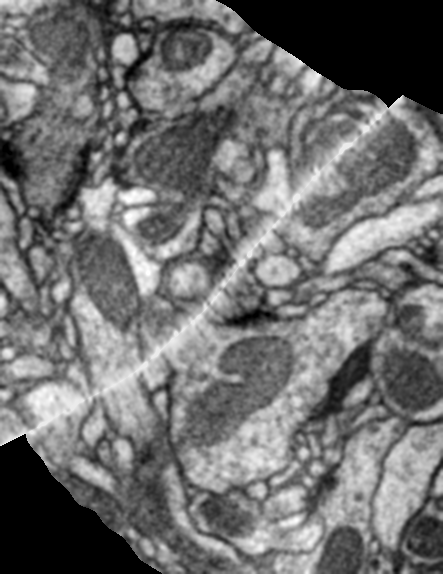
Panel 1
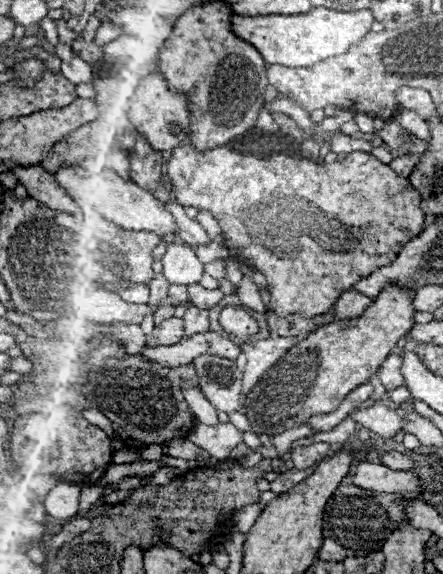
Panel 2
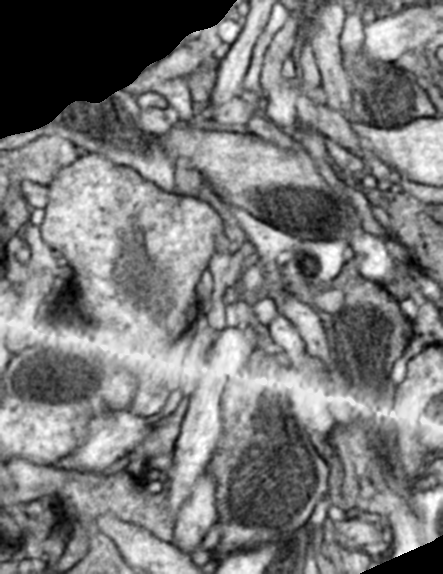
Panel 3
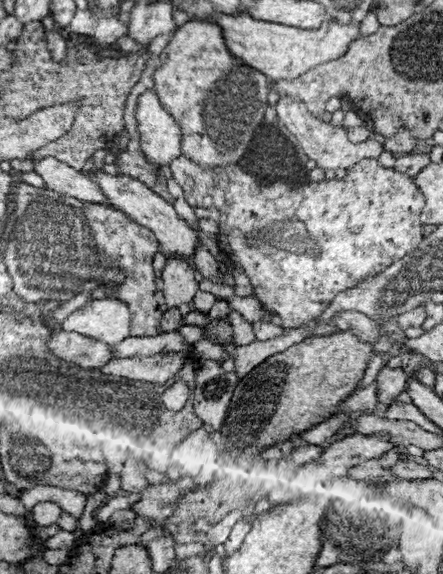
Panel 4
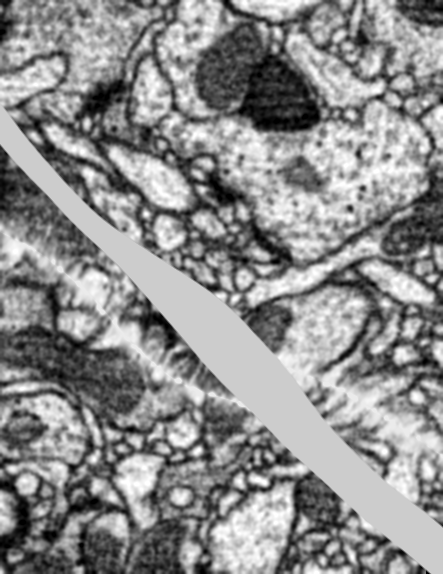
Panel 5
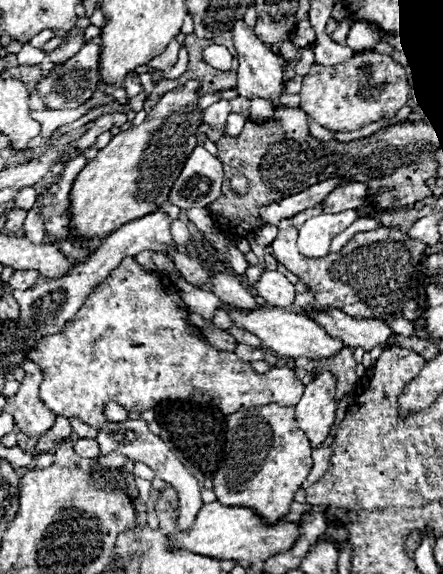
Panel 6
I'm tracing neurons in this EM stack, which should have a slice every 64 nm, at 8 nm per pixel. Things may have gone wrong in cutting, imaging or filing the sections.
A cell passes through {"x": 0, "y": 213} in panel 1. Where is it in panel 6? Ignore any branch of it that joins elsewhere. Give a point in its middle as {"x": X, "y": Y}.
{"x": 145, "y": 12}

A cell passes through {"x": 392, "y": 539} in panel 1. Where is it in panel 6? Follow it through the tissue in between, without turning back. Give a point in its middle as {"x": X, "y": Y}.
{"x": 228, "y": 532}

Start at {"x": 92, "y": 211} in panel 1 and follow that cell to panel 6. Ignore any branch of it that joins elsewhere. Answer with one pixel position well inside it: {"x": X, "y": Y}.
{"x": 215, "y": 116}

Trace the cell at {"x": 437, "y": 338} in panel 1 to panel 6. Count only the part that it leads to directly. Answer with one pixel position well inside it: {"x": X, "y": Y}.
{"x": 316, "y": 406}

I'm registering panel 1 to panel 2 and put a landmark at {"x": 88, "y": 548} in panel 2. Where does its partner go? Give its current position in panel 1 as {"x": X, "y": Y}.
{"x": 78, "y": 46}

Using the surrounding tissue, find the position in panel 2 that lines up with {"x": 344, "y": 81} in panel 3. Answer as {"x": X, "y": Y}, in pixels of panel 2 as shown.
{"x": 381, "y": 489}

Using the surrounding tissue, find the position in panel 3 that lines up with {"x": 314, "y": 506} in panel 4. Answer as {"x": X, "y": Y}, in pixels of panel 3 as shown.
{"x": 388, "y": 139}

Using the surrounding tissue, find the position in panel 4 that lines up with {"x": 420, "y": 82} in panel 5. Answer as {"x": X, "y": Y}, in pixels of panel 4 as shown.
{"x": 414, "y": 145}

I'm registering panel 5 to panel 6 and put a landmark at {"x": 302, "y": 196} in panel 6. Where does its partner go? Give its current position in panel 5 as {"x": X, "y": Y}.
{"x": 108, "y": 346}

